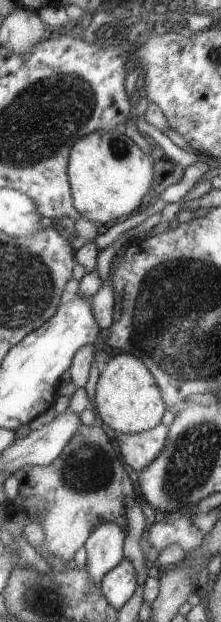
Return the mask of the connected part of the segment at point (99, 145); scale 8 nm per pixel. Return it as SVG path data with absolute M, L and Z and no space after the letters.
M97 130L77 140L68 157L68 180L71 182L72 197L77 211L89 221L105 225L108 221L119 219L122 215L131 215L140 207L141 199L153 183L153 167L147 157L123 131Z

